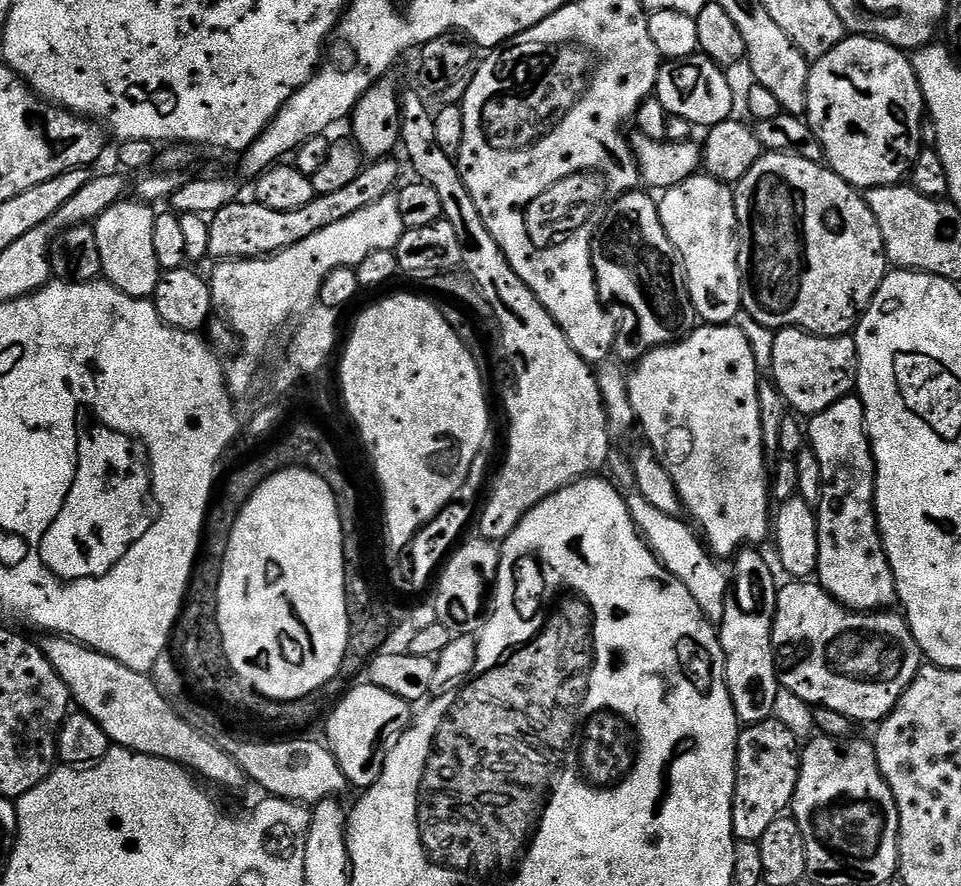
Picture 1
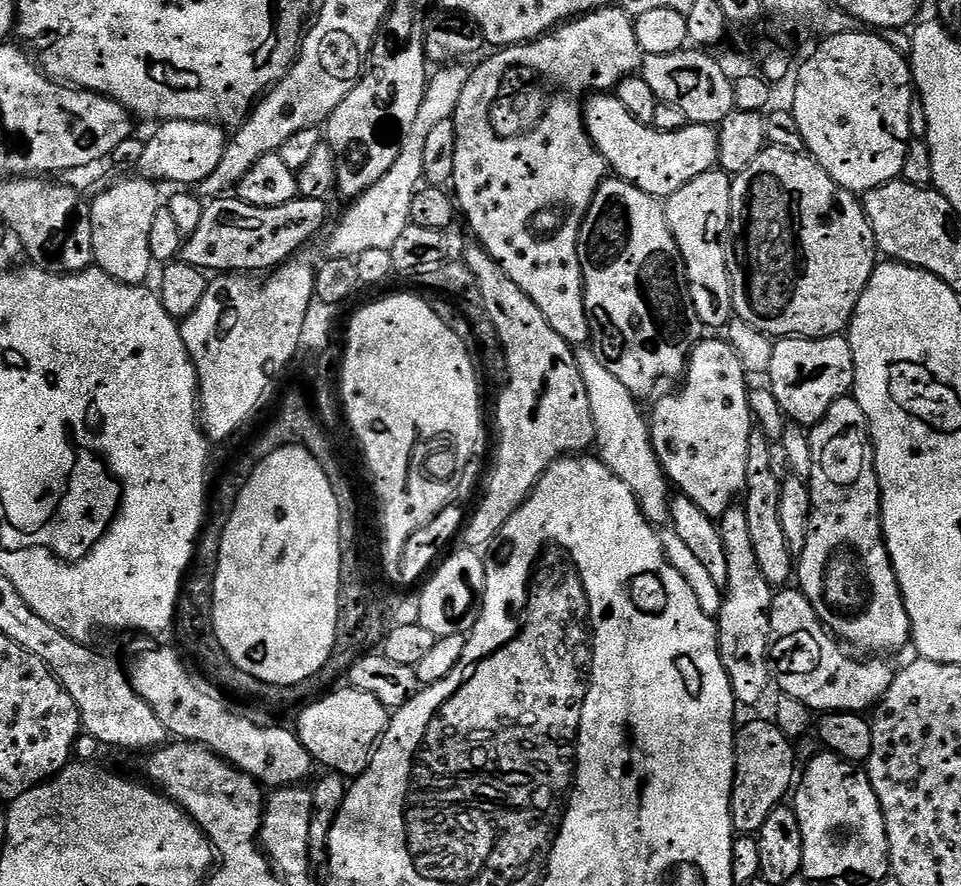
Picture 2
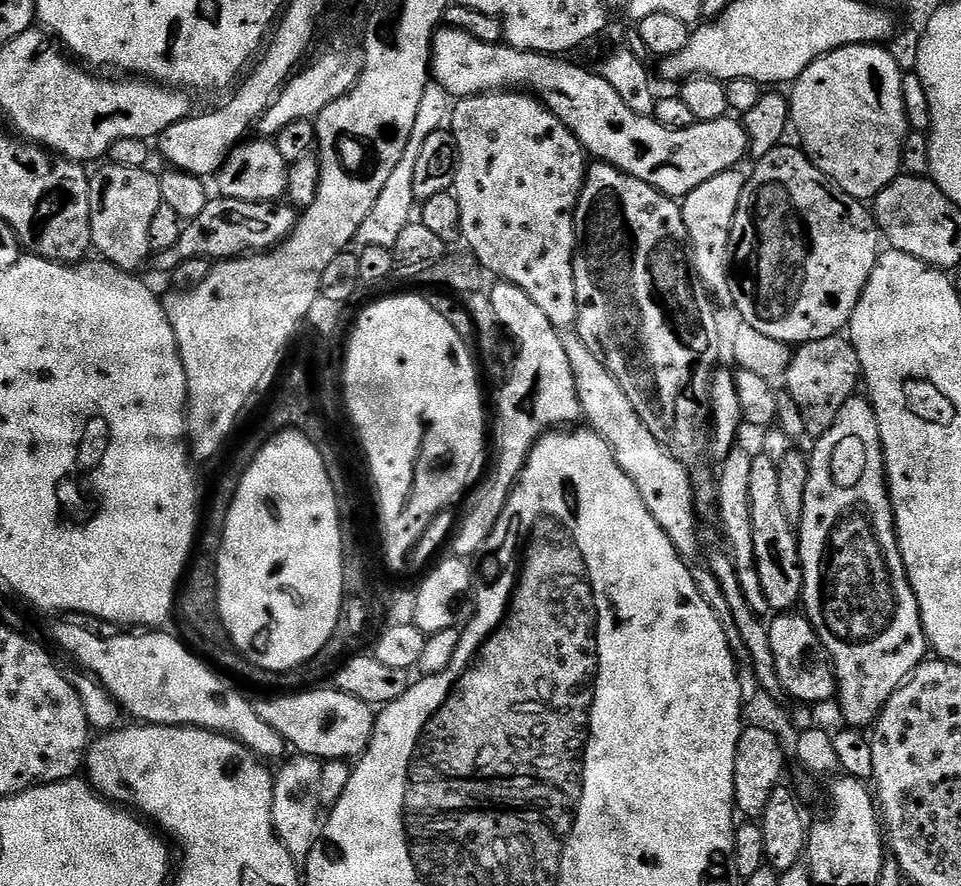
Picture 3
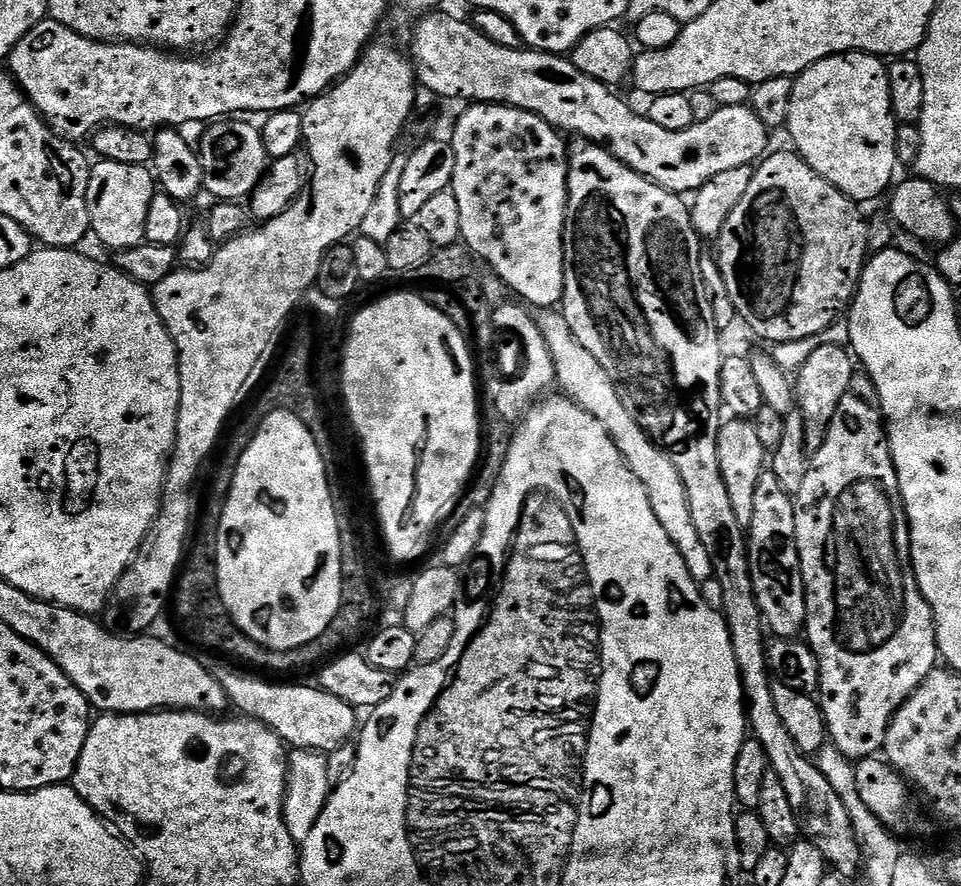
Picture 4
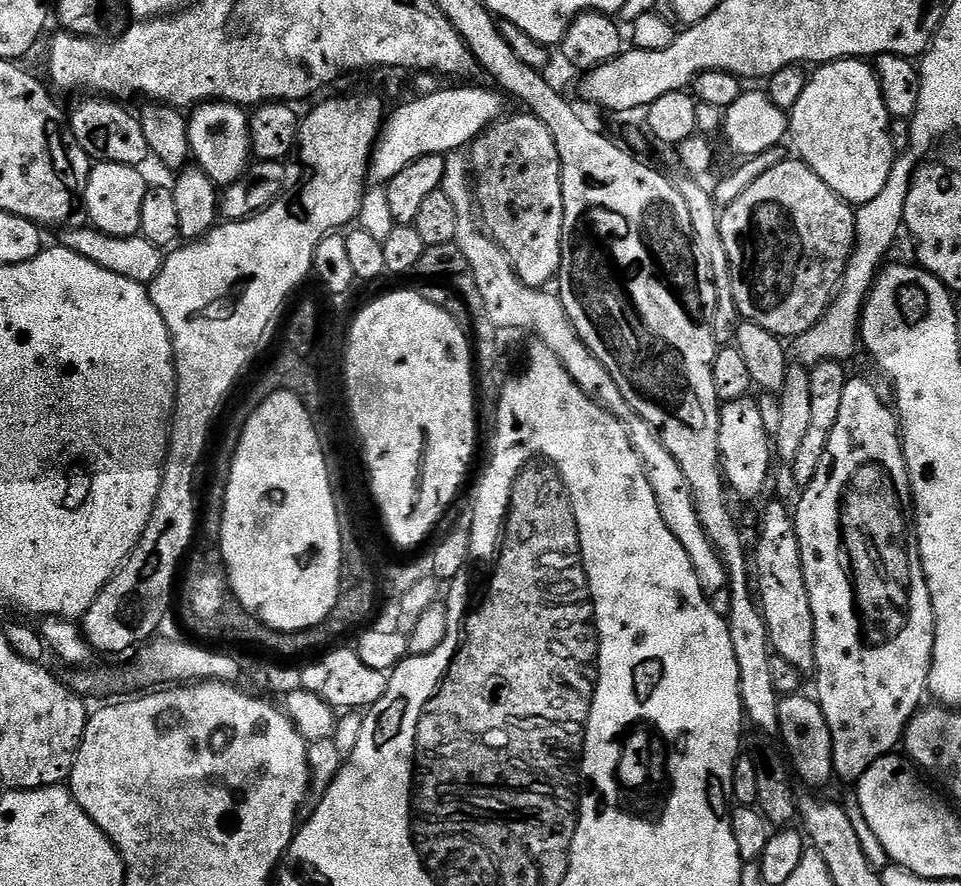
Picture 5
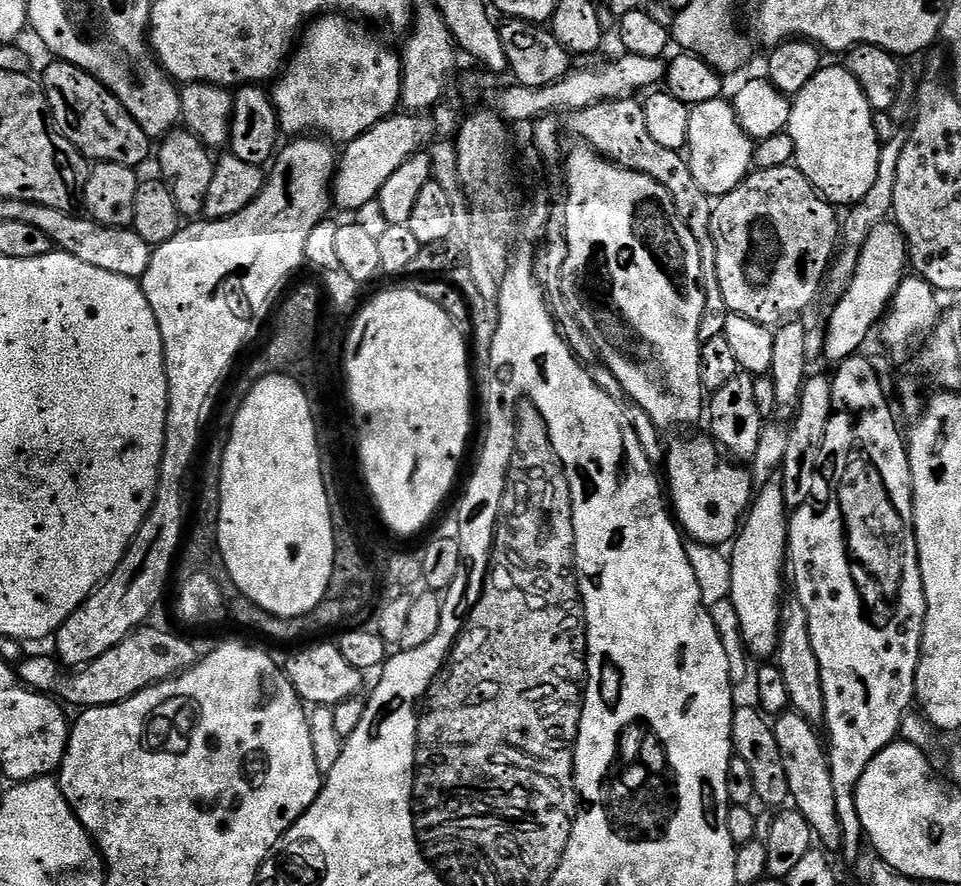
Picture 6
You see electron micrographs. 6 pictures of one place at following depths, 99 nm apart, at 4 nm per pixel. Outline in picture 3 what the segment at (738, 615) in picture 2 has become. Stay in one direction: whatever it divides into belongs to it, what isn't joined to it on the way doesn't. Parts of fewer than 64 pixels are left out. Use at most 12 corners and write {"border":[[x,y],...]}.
{"border":[[753,453],[719,461],[716,502],[723,543],[746,602],[769,611],[750,522]]}

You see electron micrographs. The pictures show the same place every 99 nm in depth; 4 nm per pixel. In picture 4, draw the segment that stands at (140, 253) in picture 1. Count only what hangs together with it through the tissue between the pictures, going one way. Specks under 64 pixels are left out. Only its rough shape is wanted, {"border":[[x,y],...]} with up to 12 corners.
{"border":[[101,159],[91,235],[113,253],[145,243],[158,191],[142,164]]}

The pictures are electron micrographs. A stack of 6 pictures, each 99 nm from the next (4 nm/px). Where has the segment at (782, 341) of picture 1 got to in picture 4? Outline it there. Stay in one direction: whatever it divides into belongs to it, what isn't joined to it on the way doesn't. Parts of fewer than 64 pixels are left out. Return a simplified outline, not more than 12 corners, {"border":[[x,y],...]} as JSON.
{"border":[[823,344],[794,376],[806,446],[826,442],[854,356]]}

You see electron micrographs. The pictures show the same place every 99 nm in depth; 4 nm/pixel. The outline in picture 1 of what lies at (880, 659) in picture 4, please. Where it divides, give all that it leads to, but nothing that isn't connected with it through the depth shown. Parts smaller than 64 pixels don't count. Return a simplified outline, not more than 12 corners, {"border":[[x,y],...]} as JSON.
{"border":[[859,395],[811,417],[816,576],[852,612],[897,603]]}

